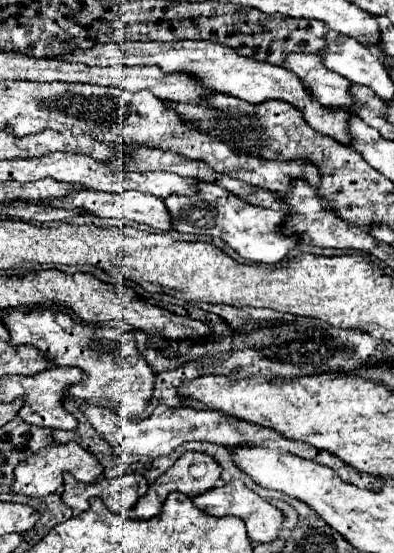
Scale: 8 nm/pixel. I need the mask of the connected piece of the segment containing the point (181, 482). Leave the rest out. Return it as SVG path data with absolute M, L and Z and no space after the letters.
M185 452L163 476L159 476L147 490L145 496L141 496L135 504L135 516L139 520L149 520L153 518L155 514L159 514L159 510L163 508L163 502L165 498L171 494L171 492L183 492L185 496L189 498L195 498L197 494L203 494L211 488L215 488L219 484L219 474L221 474L221 466L207 454L203 452Z

